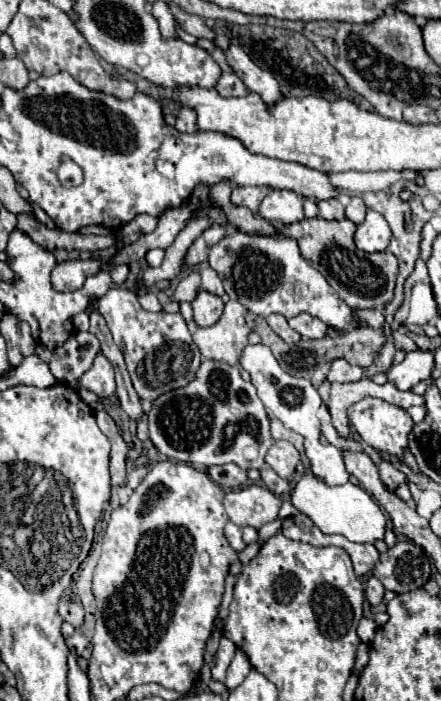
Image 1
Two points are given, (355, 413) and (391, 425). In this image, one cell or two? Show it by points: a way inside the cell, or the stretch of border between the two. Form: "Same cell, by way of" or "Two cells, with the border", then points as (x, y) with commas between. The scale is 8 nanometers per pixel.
Same cell, by way of (374, 426), (385, 418)

